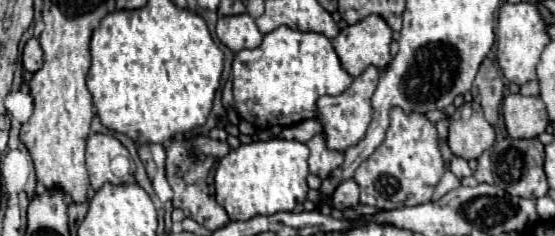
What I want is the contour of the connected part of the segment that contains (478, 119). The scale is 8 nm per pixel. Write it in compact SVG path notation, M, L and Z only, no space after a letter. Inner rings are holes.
M477 102L463 104L449 118L449 148L463 160L479 158L495 142L493 126L483 118Z

